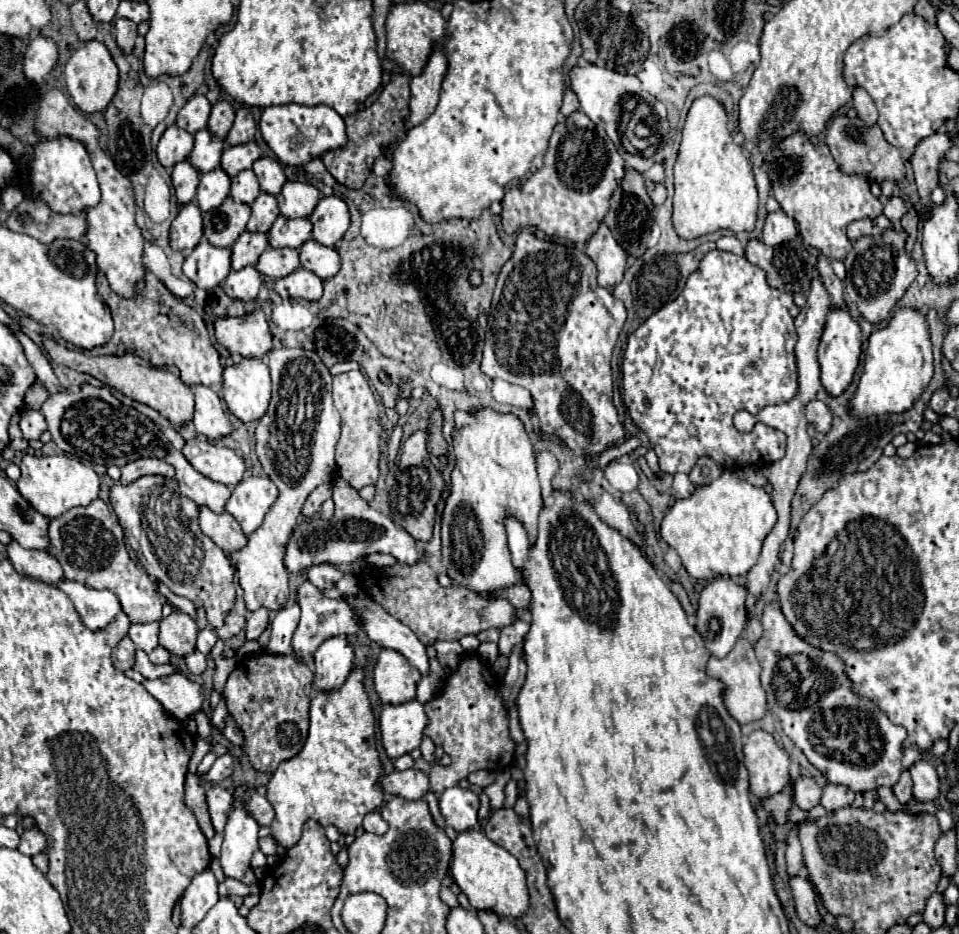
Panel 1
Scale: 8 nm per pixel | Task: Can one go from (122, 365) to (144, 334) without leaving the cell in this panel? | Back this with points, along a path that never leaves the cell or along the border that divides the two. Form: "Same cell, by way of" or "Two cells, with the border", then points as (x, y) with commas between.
Two cells, with the border (87, 352), (91, 356), (124, 356), (126, 353), (131, 353), (135, 356), (140, 356), (143, 360), (156, 367), (175, 365), (180, 370), (180, 379)

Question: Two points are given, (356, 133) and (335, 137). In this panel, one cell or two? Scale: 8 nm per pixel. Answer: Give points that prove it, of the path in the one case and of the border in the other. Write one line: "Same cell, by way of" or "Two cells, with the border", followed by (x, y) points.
Two cells, with the border (321, 157), (328, 151), (336, 150), (337, 148), (342, 148), (347, 143), (346, 126), (343, 117)

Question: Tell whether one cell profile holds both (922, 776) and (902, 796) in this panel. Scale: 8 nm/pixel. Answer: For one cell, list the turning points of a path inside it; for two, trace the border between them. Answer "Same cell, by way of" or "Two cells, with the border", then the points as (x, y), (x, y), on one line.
Two cells, with the border (908, 769), (908, 771), (911, 773), (911, 778), (913, 781), (912, 791), (914, 797)

